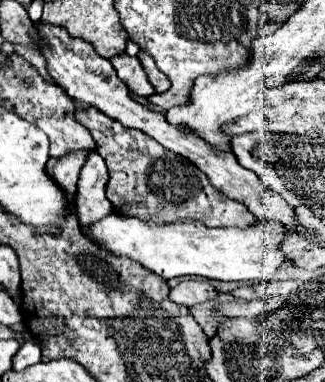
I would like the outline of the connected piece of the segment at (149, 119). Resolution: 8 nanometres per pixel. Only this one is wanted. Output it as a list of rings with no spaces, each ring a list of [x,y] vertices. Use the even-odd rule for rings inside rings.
[[[37,22],[37,30],[49,44],[49,48],[43,50],[43,56],[47,58],[49,74],[71,98],[99,108],[109,118],[125,124],[127,128],[135,128],[135,130],[141,130],[141,132],[149,134],[163,148],[191,160],[197,168],[201,168],[201,172],[207,174],[207,178],[211,180],[211,184],[217,190],[221,190],[225,196],[245,204],[257,220],[279,220],[287,228],[295,230],[297,220],[295,220],[293,208],[277,192],[269,190],[269,186],[265,186],[265,182],[261,182],[261,178],[257,178],[255,172],[243,168],[237,162],[233,152],[213,150],[213,146],[209,146],[203,138],[197,138],[197,134],[185,134],[185,130],[177,130],[177,126],[173,126],[169,120],[165,120],[163,114],[151,110],[149,106],[139,104],[137,100],[133,100],[131,94],[129,94],[129,88],[125,86],[125,82],[119,80],[111,62],[101,58],[93,50],[93,46],[89,46],[89,42],[79,40],[79,38],[71,38],[67,34],[67,30],[61,30],[61,28],[49,26],[49,24],[41,24],[41,22]]]

